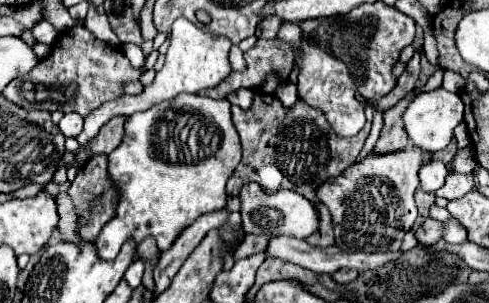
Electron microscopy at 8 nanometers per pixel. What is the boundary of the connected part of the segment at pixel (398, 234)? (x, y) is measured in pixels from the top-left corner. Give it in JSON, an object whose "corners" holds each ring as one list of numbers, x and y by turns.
{"corners":[[409,147,409,151,391,151,391,155,375,155,371,151,363,161,353,163,337,175,335,179,329,179,321,187,317,187,315,195,317,199,329,209,333,217,335,227,335,245,343,251,365,251,365,253,395,253,401,247,403,235,413,227,417,219,417,207,415,207,415,189,419,187,417,171,425,161,431,161,429,151,419,151,419,147]]}

